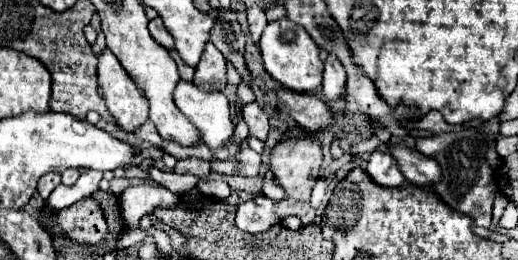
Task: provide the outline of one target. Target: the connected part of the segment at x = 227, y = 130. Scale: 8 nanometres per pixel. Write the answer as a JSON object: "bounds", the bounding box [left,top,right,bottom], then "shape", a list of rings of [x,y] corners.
{"bounds":[174,80,242,160],"shape":[[[180,80],[178,90],[174,92],[174,100],[178,104],[178,108],[182,110],[182,114],[198,128],[202,142],[210,148],[210,150],[218,150],[220,146],[228,146],[228,144],[236,144],[236,152],[232,156],[232,160],[240,158],[240,150],[242,150],[242,142],[234,140],[234,132],[236,132],[236,124],[232,122],[230,116],[230,102],[222,92],[202,92],[196,88],[196,84],[192,82],[184,82]]]}

